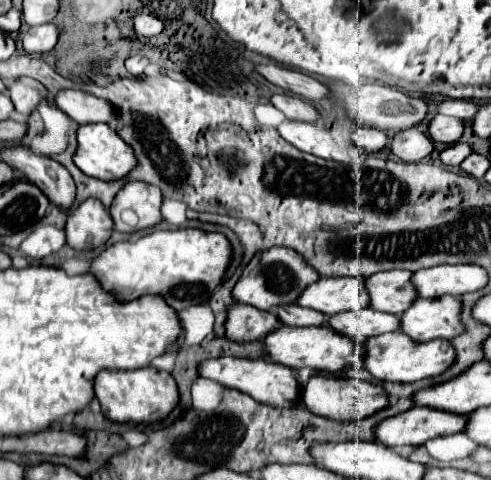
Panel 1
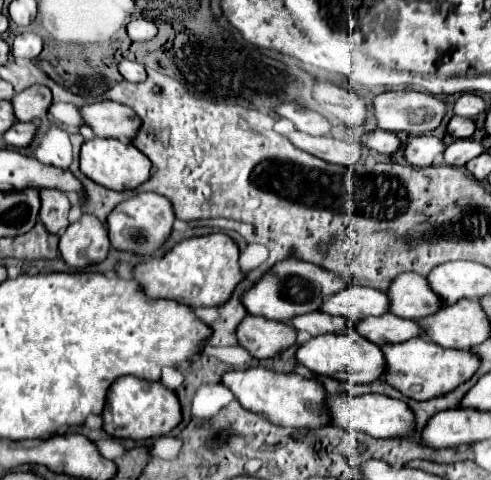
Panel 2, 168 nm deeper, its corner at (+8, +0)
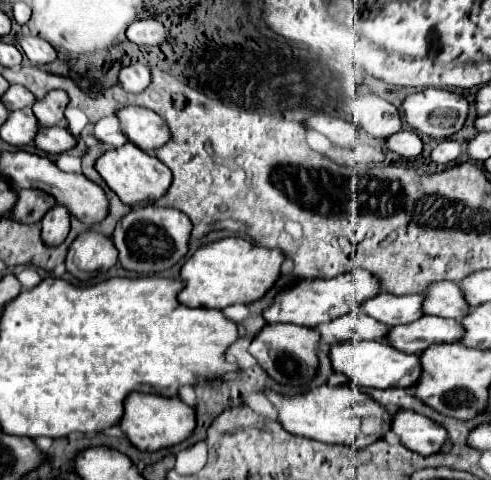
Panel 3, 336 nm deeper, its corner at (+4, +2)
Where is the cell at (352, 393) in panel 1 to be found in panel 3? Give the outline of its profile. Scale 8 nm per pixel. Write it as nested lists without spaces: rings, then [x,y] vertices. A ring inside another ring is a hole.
[[[394,408],[390,410],[390,430],[400,438],[400,442],[424,456],[438,452],[442,442],[446,440],[446,430],[432,422],[430,418],[406,410],[406,408]]]

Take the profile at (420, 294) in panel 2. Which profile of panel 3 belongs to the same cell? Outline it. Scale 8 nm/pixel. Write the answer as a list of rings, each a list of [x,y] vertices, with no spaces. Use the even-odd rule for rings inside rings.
[[[434,282],[424,292],[422,314],[460,320],[468,310],[470,308],[464,296],[460,296],[460,288],[456,286],[456,282]]]

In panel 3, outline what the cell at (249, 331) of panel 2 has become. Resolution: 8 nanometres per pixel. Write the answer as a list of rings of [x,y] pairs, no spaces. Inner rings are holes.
[[[278,322],[278,324],[266,324],[250,342],[248,350],[276,382],[286,386],[304,386],[314,376],[318,366],[318,356],[316,356],[318,342],[320,342],[320,336],[316,330]]]

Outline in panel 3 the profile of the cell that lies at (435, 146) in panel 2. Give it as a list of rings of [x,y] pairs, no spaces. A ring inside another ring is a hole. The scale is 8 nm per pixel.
[[[442,140],[430,152],[430,160],[436,164],[448,164],[458,160],[460,154],[462,154],[462,144],[458,144],[456,140]]]

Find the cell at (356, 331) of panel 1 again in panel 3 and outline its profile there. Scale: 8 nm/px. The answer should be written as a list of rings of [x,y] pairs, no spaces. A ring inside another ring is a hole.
[[[422,316],[412,324],[392,326],[384,342],[392,348],[408,354],[420,354],[434,342],[458,342],[462,328],[452,318],[440,316]]]

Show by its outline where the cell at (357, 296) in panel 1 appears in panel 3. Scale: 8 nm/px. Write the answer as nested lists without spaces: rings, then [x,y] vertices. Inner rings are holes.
[[[380,292],[374,298],[362,302],[362,312],[372,316],[374,320],[380,320],[382,324],[390,324],[390,326],[410,324],[422,316],[420,300],[422,294],[396,296],[396,294]]]

